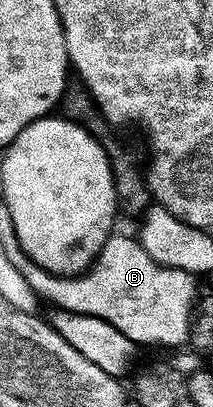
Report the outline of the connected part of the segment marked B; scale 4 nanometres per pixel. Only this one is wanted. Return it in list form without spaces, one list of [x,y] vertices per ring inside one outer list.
[[[112,233],[103,248],[99,250],[95,262],[81,275],[52,275],[45,268],[34,265],[29,269],[20,268],[21,276],[25,277],[25,281],[40,300],[48,299],[52,303],[50,305],[52,308],[101,317],[109,321],[109,325],[121,329],[121,333],[125,333],[125,337],[129,337],[137,345],[160,343],[163,347],[175,347],[178,343],[188,342],[191,309],[197,298],[196,276],[190,275],[188,271],[173,269],[153,261],[153,257],[145,253],[138,238],[131,236],[130,239],[127,235]]]

